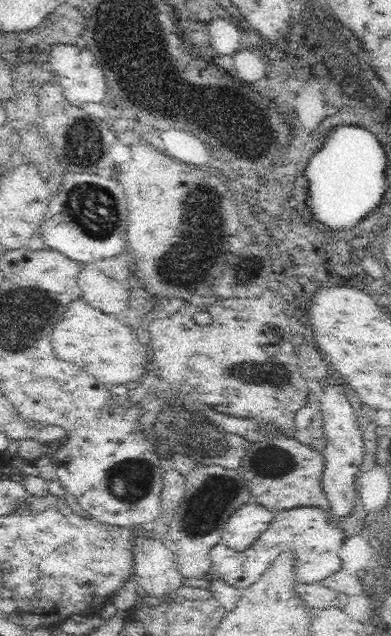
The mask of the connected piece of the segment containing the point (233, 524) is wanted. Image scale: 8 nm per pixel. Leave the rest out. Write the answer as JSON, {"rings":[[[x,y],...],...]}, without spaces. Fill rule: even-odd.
{"rings":[[[245,504],[233,512],[225,524],[220,542],[237,552],[246,550],[265,532],[275,512],[261,504]]]}

